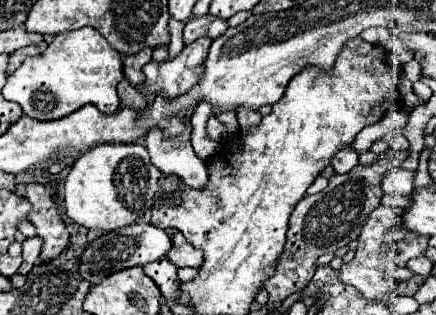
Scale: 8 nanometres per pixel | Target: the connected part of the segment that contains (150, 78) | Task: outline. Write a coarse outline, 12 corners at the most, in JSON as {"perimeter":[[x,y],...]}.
{"perimeter":[[198,37],[180,55],[144,65],[148,101],[154,93],[186,93],[210,49]]}

